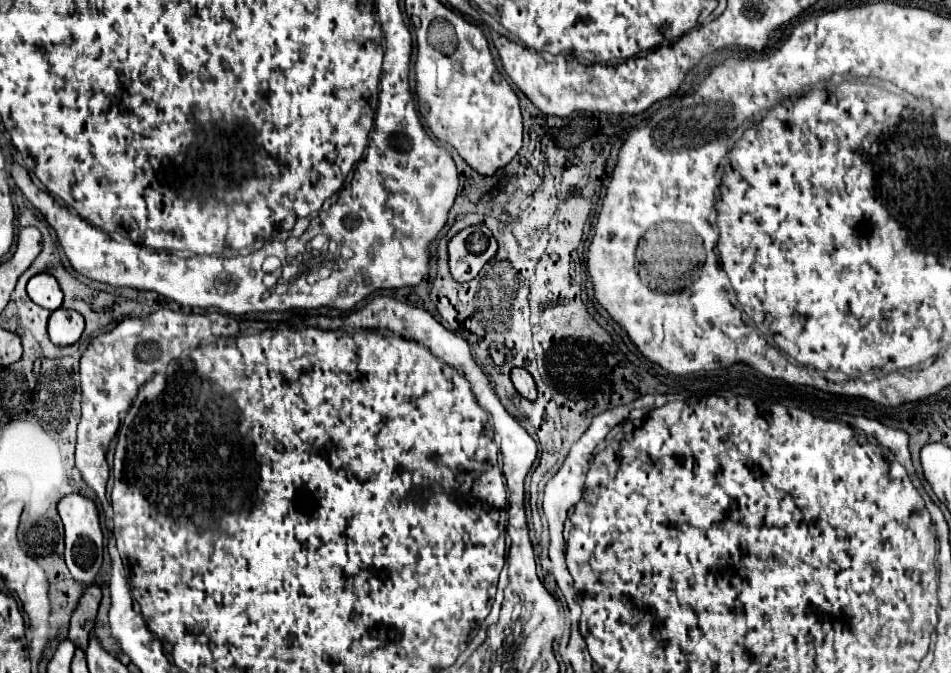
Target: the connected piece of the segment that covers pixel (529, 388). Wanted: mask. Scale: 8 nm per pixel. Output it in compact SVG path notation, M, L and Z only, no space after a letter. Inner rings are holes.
M513 368L511 370L511 380L513 380L513 386L517 388L517 392L521 396L525 396L527 400L535 400L537 398L535 382L533 382L531 374L525 368Z

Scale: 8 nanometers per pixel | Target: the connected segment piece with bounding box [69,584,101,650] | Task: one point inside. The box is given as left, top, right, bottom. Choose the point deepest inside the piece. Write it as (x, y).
(83, 619)

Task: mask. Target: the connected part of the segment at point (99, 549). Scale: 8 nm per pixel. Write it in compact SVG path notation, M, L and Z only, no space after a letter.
M67 494L59 500L57 512L65 526L65 562L71 570L73 578L79 580L83 586L91 584L101 568L103 562L103 534L99 528L99 514L93 500L81 494Z

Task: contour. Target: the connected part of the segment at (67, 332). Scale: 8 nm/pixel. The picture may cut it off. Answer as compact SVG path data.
M57 308L51 312L49 318L49 336L51 342L57 346L75 344L83 334L83 316L79 312Z

